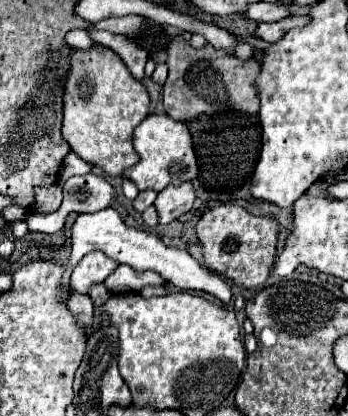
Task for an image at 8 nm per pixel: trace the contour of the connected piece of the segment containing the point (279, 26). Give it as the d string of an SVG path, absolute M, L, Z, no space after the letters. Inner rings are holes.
M284 17L282 21L274 21L274 23L258 23L254 37L262 39L266 43L274 43L278 41L286 31L294 29L294 27L302 27L306 25L306 17Z

